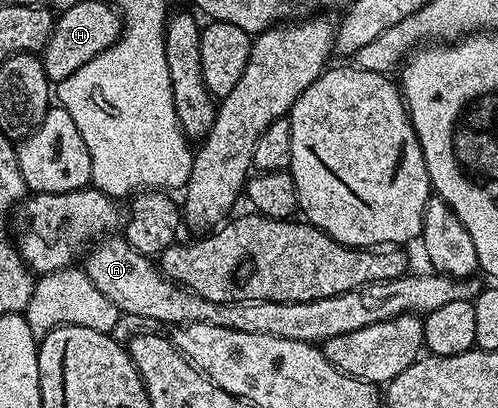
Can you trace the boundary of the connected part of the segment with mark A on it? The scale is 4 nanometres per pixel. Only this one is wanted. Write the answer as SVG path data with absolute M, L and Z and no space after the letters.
M116 234L101 239L83 257L82 267L90 282L94 282L94 286L98 286L98 290L102 290L102 294L106 294L106 298L110 298L110 302L126 315L141 315L150 322L156 323L157 320L171 326L206 322L210 326L226 326L250 334L274 334L278 338L307 344L323 342L338 334L350 334L350 330L362 330L362 326L374 326L395 316L427 314L438 310L438 306L446 306L446 302L472 300L482 291L479 279L444 276L441 272L428 270L425 276L405 274L343 292L334 298L318 298L314 302L279 304L258 300L246 304L215 304L175 280L169 280L149 257L138 254L134 246Z

